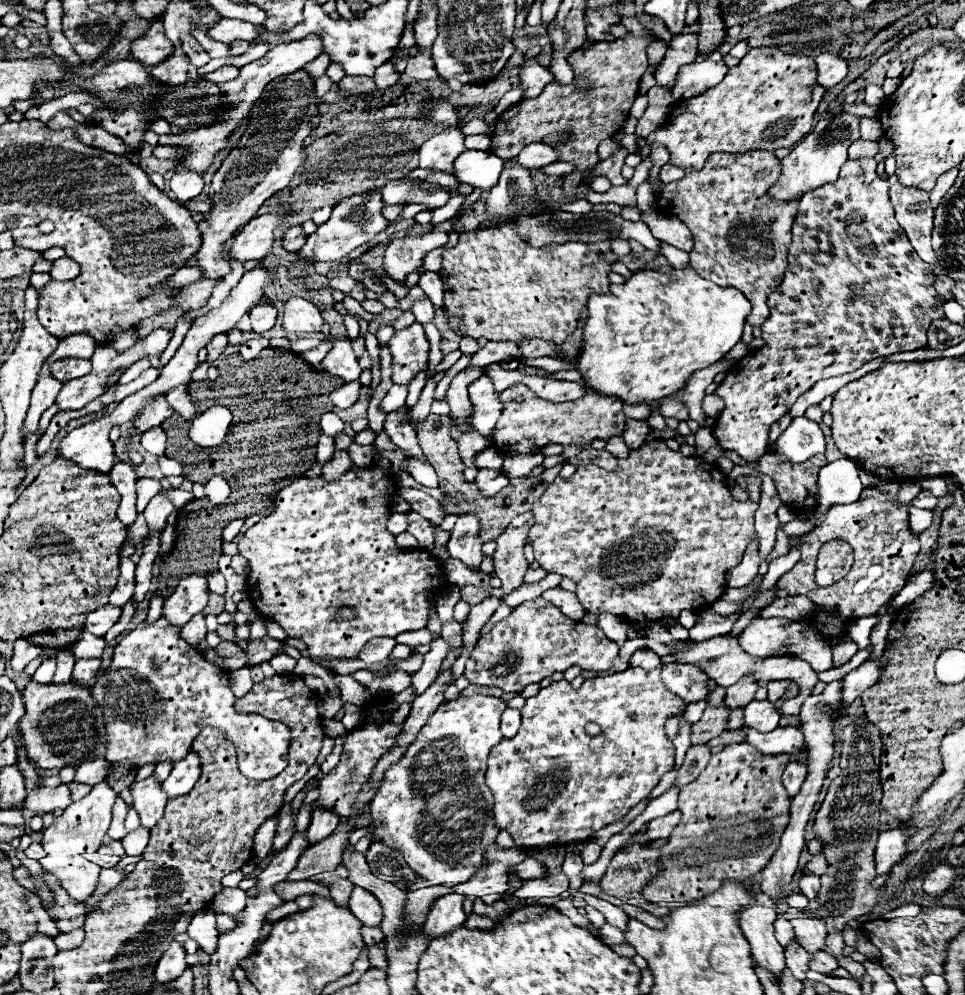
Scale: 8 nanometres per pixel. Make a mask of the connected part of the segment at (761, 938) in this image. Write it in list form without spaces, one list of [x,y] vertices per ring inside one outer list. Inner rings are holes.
[[[755,904],[741,912],[739,924],[747,942],[751,944],[753,960],[767,972],[773,972],[773,976],[781,978],[785,970],[785,954],[783,946],[775,940],[775,930],[773,930],[775,918],[777,914],[773,912],[773,908]]]

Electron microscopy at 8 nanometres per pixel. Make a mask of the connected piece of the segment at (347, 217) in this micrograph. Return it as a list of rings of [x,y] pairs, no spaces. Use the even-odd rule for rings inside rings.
[[[371,188],[343,198],[333,206],[331,218],[325,224],[321,224],[313,234],[307,236],[307,242],[301,248],[301,252],[297,252],[297,256],[313,262],[335,262],[345,258],[351,250],[369,242],[375,234],[387,228],[389,220],[383,216],[383,210],[385,210],[385,202],[381,200],[381,188]]]

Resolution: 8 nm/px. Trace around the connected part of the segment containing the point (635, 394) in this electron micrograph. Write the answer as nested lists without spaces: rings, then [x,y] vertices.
[[[691,266],[681,268],[681,270],[675,268],[675,270],[667,272],[667,274],[657,272],[657,270],[639,270],[639,272],[633,272],[631,278],[627,278],[623,284],[611,284],[611,294],[609,296],[597,296],[597,294],[591,296],[587,308],[589,308],[589,318],[587,318],[585,332],[583,332],[583,346],[581,346],[581,358],[577,362],[577,370],[585,378],[587,386],[591,386],[593,390],[597,390],[601,394],[617,396],[617,398],[621,398],[627,404],[641,404],[641,402],[651,404],[655,400],[671,396],[671,394],[675,394],[677,390],[681,390],[685,386],[685,382],[691,376],[691,372],[695,372],[699,368],[707,368],[707,366],[719,362],[741,340],[745,318],[751,312],[749,300],[737,288],[723,288],[723,286],[717,286],[713,282],[707,282],[697,272],[693,272]]]

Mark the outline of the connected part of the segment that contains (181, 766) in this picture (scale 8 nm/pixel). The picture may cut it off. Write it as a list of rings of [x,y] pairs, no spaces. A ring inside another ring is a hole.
[[[189,752],[181,762],[177,762],[173,766],[169,778],[161,782],[161,788],[167,792],[169,798],[183,796],[183,794],[187,794],[195,786],[199,774],[201,774],[199,758],[197,758],[195,752]]]

